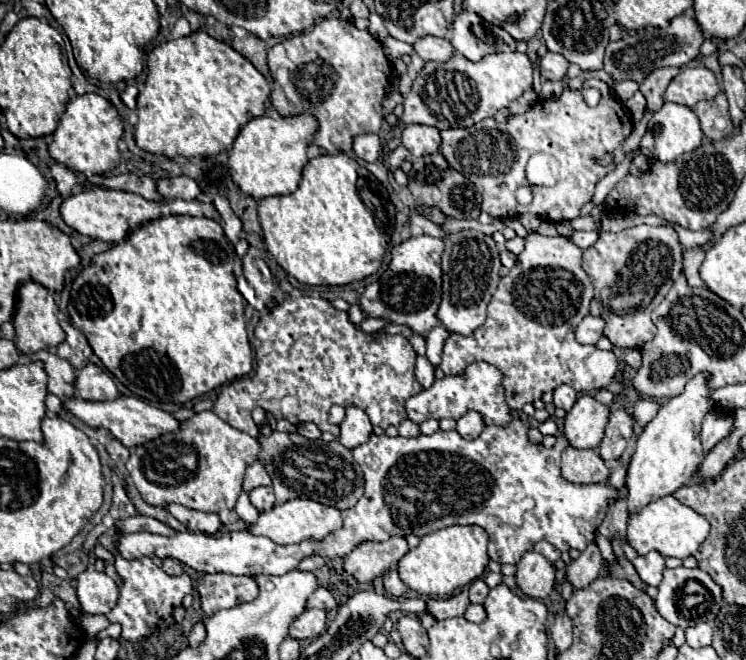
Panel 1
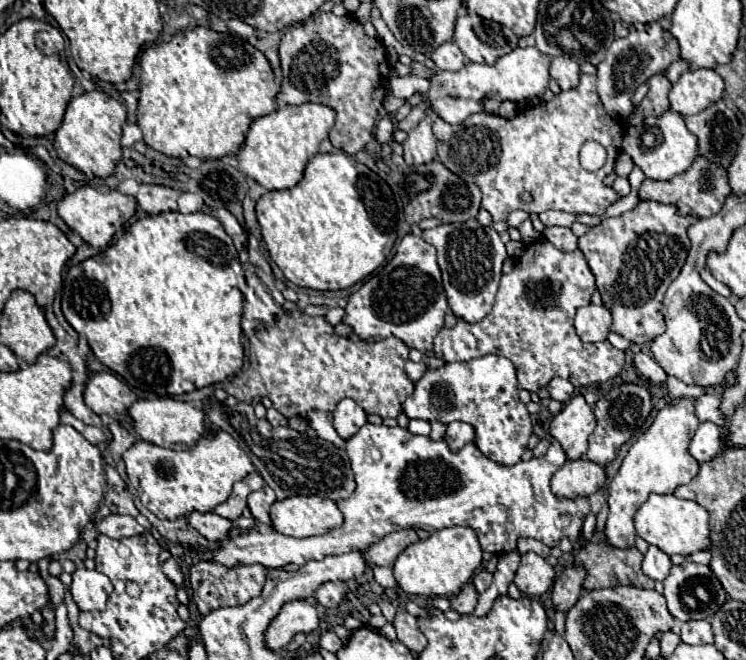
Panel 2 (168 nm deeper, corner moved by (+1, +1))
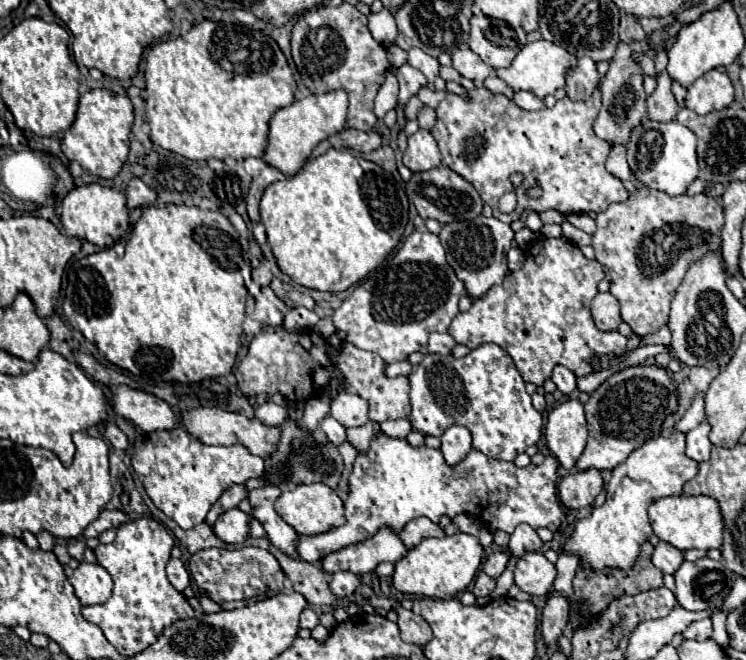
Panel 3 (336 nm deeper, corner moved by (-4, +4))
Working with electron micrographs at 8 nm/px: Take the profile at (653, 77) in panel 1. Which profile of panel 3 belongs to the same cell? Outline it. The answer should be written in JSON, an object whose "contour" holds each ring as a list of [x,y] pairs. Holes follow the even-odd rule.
{"contour":[[[666,72],[658,76],[658,86],[648,98],[648,118],[658,122],[670,122],[676,118],[680,106],[672,94],[672,80]]]}

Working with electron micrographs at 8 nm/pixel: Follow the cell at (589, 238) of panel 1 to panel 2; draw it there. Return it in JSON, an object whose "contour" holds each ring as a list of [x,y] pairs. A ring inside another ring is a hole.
{"contour":[[[545,227],[541,235],[543,235],[543,239],[553,243],[561,251],[575,251],[577,249],[577,237],[567,227]]]}

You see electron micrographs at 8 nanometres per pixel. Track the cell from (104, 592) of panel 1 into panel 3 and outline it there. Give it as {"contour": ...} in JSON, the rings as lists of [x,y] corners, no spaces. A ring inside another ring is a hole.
{"contour":[[[80,562],[80,566],[74,570],[74,576],[70,578],[70,584],[84,606],[106,602],[112,592],[110,574],[102,566],[88,562]]]}

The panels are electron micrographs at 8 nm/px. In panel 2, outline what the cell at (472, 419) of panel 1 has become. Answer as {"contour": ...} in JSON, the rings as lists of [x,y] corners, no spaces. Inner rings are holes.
{"contour":[[[455,421],[455,423],[447,425],[447,431],[445,431],[443,439],[449,445],[449,449],[455,453],[463,445],[467,445],[467,443],[471,443],[475,439],[475,429],[471,429],[471,425],[467,425],[467,423]]]}

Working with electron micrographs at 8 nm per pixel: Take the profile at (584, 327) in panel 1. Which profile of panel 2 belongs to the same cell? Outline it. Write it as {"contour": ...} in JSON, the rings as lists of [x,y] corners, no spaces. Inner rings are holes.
{"contour":[[[589,303],[587,307],[577,309],[575,329],[585,343],[605,341],[607,333],[611,331],[611,311],[603,305]]]}

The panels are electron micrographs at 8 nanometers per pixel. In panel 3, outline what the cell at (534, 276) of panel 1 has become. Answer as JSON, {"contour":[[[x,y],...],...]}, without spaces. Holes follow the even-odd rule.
{"contour":[[[538,238],[528,254],[526,262],[518,272],[510,272],[500,286],[494,286],[486,296],[472,302],[472,308],[464,314],[458,314],[448,334],[456,340],[456,344],[464,344],[468,348],[476,348],[480,344],[492,342],[498,344],[502,350],[506,350],[518,372],[522,374],[524,382],[532,382],[536,386],[542,386],[544,380],[552,376],[554,366],[562,364],[568,370],[572,370],[576,376],[588,376],[596,370],[592,366],[590,358],[594,356],[624,356],[628,340],[614,332],[600,332],[594,326],[594,320],[590,316],[590,302],[598,294],[598,282],[604,278],[604,270],[598,260],[588,260],[578,246],[562,240],[562,238]]]}

